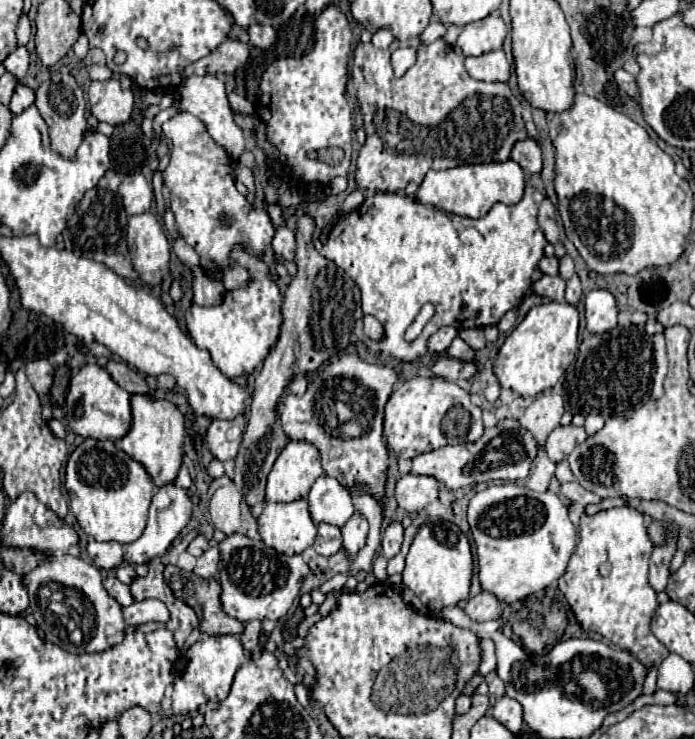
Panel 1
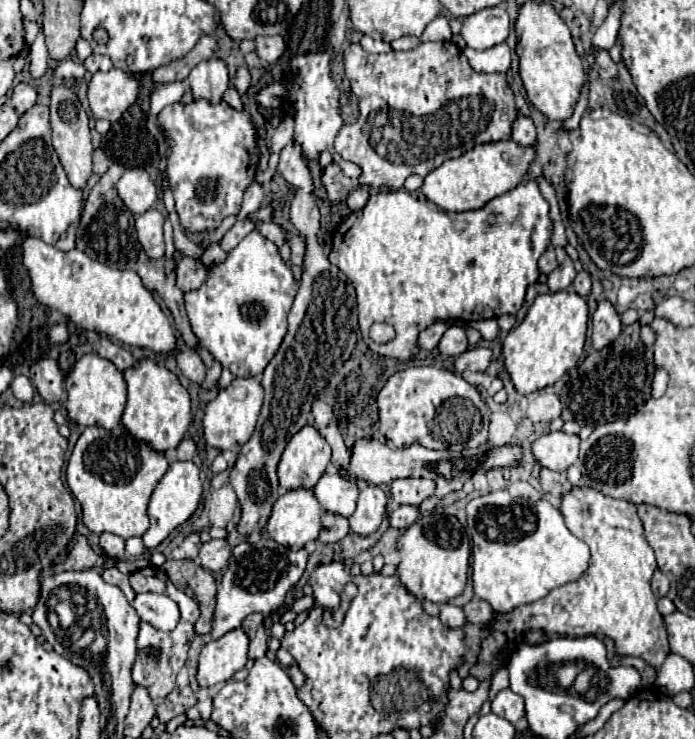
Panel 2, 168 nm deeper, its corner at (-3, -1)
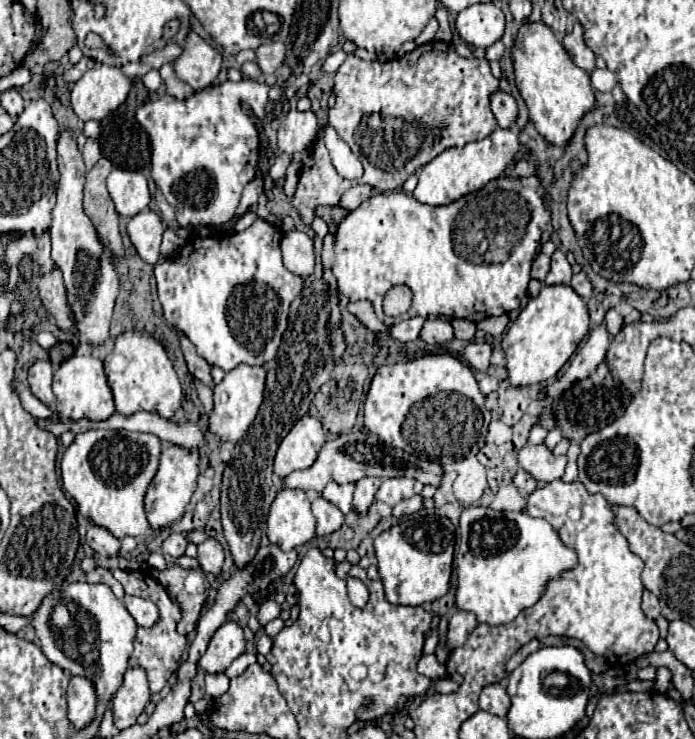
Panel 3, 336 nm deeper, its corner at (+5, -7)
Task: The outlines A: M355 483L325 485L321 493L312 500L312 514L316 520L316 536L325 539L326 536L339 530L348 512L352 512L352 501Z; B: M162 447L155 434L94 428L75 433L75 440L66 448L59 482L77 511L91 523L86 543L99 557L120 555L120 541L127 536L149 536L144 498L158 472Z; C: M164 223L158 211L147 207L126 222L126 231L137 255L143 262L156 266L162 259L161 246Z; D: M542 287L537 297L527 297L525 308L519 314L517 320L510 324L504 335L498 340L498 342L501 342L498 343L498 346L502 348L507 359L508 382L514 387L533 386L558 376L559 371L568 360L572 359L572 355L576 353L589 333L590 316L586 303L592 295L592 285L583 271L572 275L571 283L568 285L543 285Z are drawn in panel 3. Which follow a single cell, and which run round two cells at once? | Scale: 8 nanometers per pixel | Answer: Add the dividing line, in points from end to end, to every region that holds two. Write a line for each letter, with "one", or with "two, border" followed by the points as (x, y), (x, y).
A: two, border (317, 496), (330, 501), (345, 515)
B: two, border (91, 524), (104, 527), (120, 540)
C: one
D: two, border (568, 284), (577, 294), (585, 303)

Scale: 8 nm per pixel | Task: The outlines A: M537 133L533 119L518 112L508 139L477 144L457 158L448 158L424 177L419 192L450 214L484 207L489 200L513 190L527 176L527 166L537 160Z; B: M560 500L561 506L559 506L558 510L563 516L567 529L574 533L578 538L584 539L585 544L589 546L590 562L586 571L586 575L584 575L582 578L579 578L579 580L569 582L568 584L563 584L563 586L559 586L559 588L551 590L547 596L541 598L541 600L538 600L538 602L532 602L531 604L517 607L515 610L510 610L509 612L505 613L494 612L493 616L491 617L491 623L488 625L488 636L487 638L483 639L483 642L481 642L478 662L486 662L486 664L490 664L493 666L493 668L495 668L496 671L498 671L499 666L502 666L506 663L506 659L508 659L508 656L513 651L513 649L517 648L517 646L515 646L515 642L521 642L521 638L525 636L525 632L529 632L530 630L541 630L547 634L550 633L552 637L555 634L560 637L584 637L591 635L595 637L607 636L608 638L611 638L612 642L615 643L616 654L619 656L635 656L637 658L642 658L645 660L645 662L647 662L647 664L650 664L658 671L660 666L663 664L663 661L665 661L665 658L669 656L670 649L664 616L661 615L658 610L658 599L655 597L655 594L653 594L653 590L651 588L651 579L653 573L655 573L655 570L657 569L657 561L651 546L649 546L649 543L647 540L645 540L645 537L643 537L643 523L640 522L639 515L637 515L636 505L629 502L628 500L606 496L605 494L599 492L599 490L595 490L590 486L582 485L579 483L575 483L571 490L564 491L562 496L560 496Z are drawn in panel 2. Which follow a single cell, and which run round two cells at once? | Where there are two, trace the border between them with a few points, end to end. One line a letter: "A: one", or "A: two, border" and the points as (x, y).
A: two, border (510, 138), (523, 145), (535, 145)
B: one

